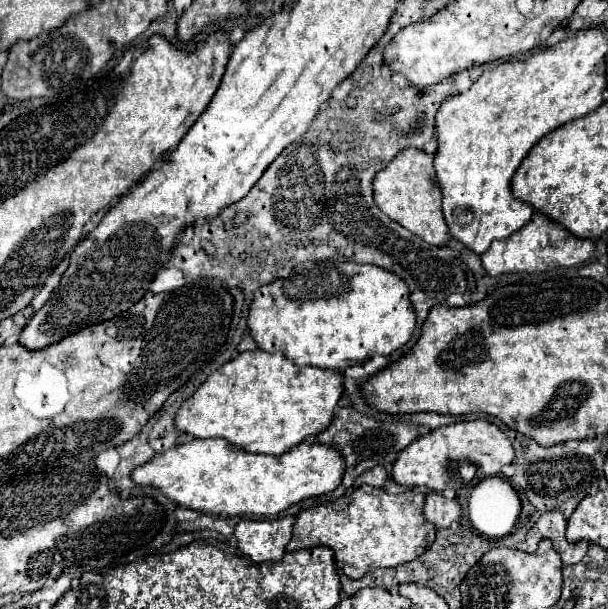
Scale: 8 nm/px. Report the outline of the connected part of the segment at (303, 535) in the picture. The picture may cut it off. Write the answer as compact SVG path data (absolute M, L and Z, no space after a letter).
M361 485L333 503L301 509L287 551L325 545L333 549L337 567L351 579L361 579L379 567L397 567L417 559L435 541L435 527L421 513L423 501L425 493L417 489L393 495L385 489Z

